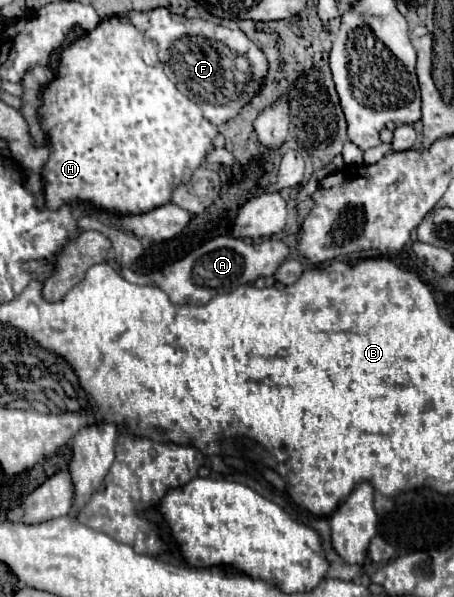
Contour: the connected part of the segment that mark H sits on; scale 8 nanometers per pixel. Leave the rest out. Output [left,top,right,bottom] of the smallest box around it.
[41,17,217,215]

